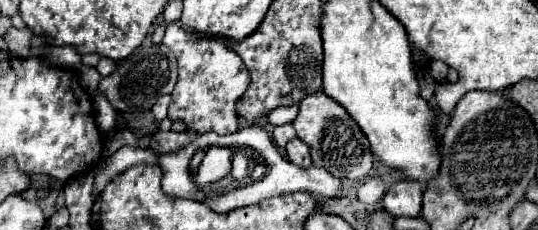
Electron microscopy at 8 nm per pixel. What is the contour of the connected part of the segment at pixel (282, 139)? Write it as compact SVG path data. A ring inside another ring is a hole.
M282 124L282 126L276 126L276 128L274 128L272 136L274 136L276 146L284 150L284 148L286 148L286 142L290 142L290 138L294 138L296 132L294 132L292 124Z

